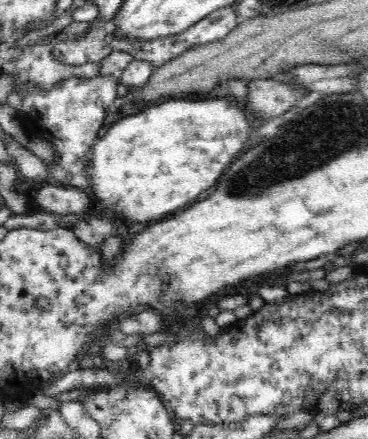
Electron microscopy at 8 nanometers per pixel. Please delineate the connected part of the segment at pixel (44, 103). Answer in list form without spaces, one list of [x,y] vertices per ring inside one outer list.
[[[120,71],[107,77],[71,78],[49,91],[41,91],[39,85],[31,85],[31,82],[17,87],[17,93],[22,97],[22,107],[18,113],[22,126],[30,134],[55,147],[55,160],[51,165],[45,164],[55,179],[53,183],[88,190],[89,177],[85,173],[87,154],[99,140],[99,130],[107,118],[108,108],[117,97],[121,74]]]

